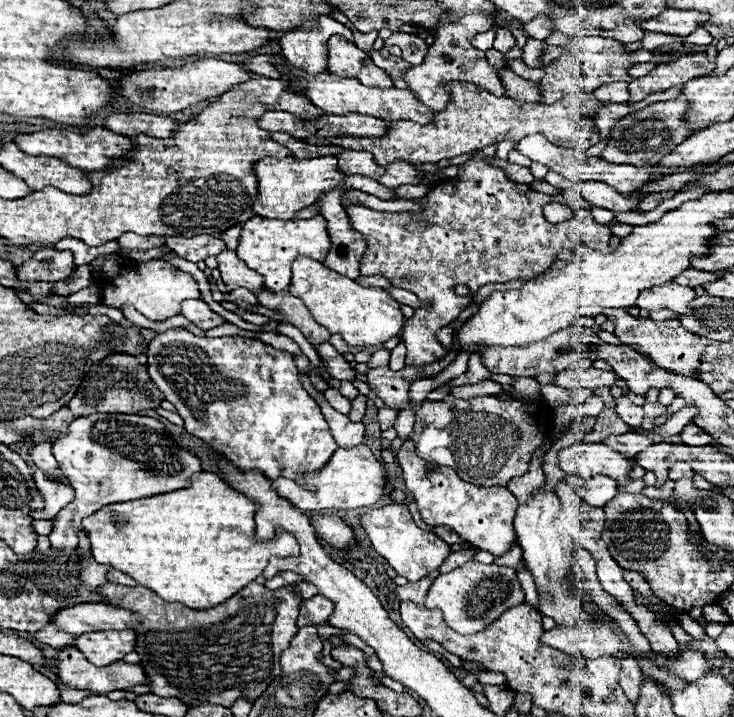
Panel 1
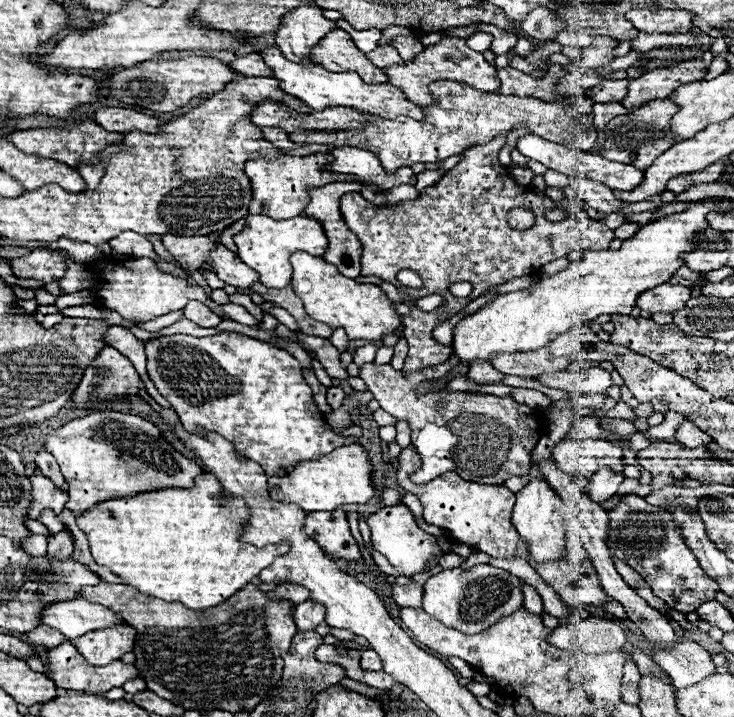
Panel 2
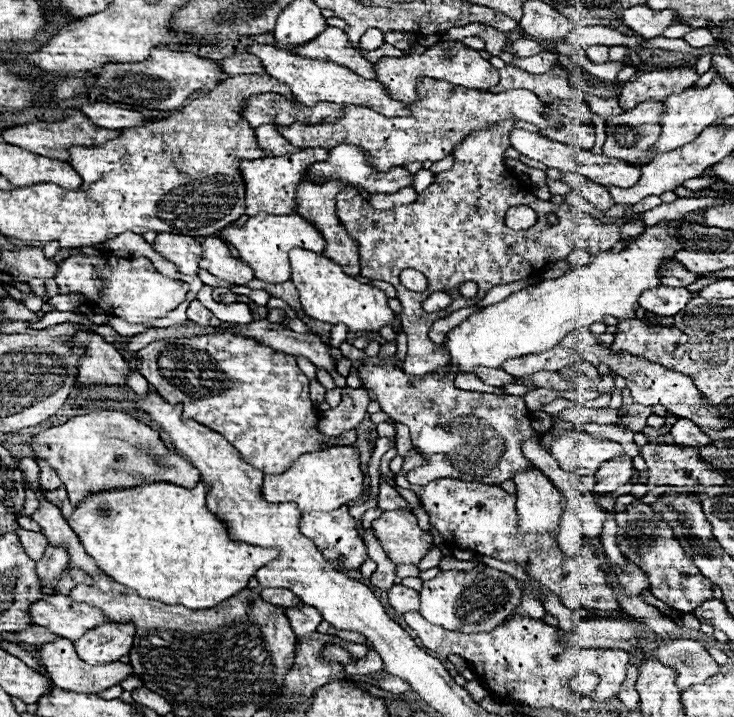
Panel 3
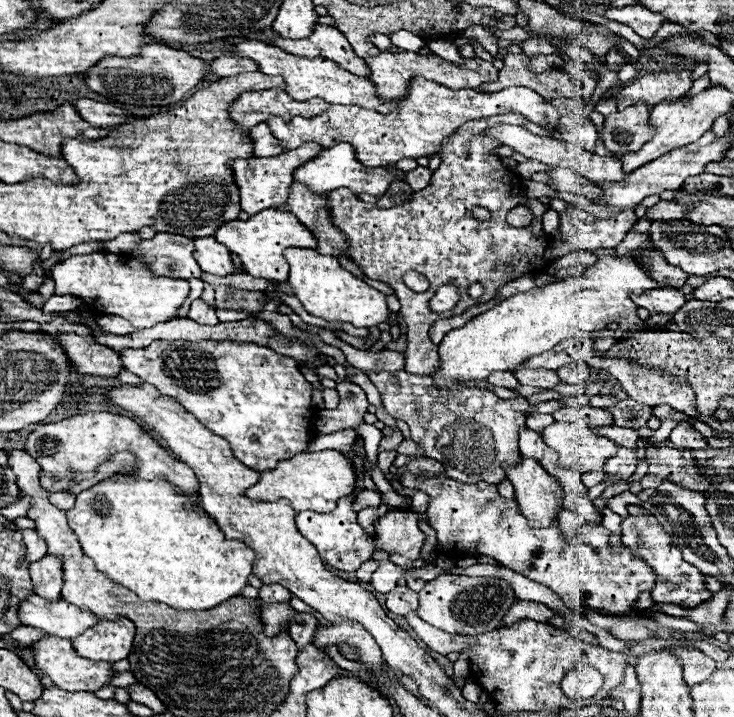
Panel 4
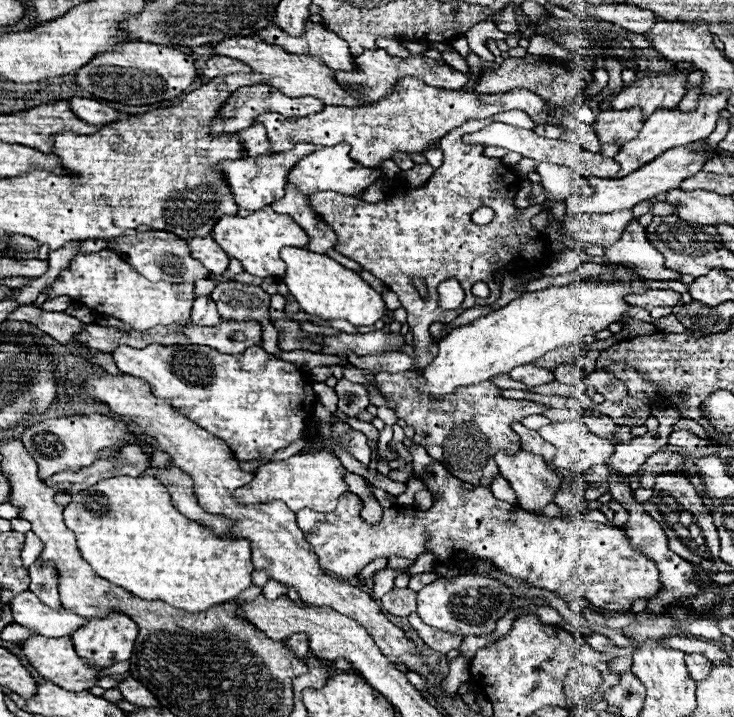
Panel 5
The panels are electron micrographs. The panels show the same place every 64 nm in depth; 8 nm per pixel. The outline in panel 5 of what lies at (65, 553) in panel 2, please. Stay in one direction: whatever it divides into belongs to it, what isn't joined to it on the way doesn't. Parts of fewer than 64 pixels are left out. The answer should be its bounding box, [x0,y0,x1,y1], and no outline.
[30,564,60,610]

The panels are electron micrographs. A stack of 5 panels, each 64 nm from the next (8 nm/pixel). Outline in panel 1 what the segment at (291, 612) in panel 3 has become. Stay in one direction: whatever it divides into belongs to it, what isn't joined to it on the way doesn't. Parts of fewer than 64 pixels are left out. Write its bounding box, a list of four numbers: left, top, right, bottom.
[298,596,332,626]

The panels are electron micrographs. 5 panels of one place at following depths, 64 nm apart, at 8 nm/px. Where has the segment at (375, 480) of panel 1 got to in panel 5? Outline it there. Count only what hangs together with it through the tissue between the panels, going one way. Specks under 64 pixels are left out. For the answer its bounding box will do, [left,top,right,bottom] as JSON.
[234,452,348,512]

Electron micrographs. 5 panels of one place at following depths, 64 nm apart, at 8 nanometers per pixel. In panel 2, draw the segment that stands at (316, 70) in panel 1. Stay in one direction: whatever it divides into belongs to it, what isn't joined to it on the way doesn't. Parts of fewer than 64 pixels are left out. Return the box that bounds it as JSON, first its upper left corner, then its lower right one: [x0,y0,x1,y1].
[276,4,338,64]

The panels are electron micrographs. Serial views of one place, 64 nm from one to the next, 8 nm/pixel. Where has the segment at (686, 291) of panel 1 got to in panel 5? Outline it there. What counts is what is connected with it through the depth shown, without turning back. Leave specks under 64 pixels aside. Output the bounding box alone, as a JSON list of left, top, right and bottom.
[624,290,680,310]

